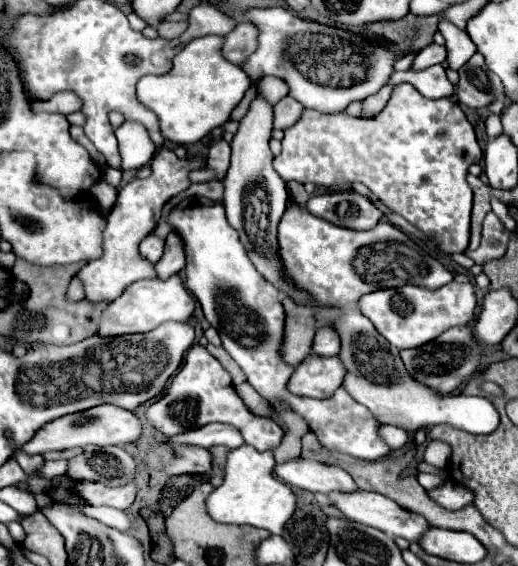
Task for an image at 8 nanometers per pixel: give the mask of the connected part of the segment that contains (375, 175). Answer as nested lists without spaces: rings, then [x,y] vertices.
[[[411,84],[393,88],[391,98],[381,114],[363,120],[341,114],[321,114],[305,110],[299,122],[285,130],[283,150],[273,160],[273,168],[289,182],[313,182],[317,186],[333,186],[343,182],[363,182],[391,212],[401,214],[417,230],[427,234],[433,244],[445,252],[465,252],[469,244],[469,214],[471,214],[471,188],[467,184],[467,168],[481,158],[481,148],[475,130],[465,118],[457,102],[449,98],[429,100],[421,96]]]

